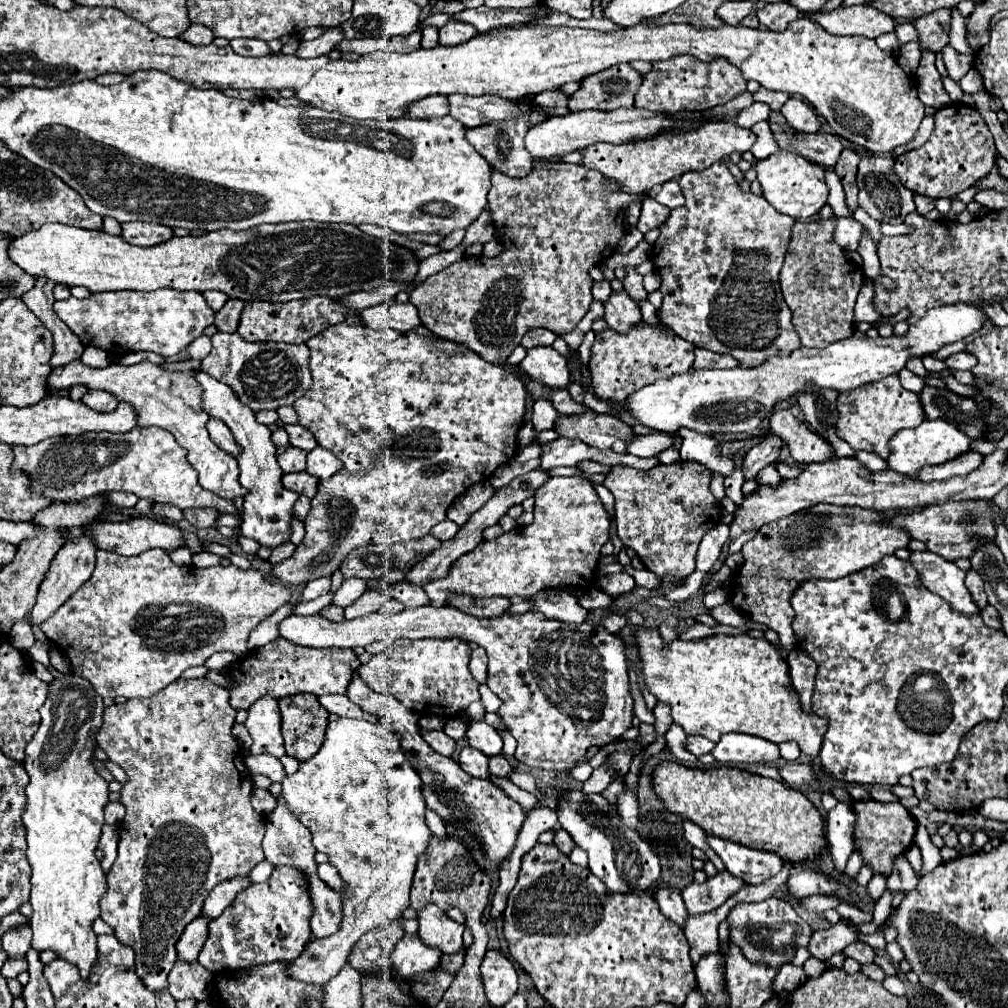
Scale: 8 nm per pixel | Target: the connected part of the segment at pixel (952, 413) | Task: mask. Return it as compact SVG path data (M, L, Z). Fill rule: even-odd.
M925 387L919 397L927 419L947 419L957 425L969 439L985 437L985 417L981 417L977 405L969 397L961 397L949 389L935 387Z

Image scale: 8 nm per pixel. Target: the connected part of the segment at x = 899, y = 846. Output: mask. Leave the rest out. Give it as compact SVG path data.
M863 799L855 801L851 805L855 813L855 825L853 825L853 843L855 851L863 857L863 863L873 869L873 875L885 875L889 877L895 865L895 859L903 855L911 845L917 831L917 823L911 817L911 813L901 803L881 803L875 799Z

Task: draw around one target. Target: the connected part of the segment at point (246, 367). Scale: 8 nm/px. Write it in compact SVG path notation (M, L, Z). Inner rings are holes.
M215 333L211 337L213 349L201 361L201 369L215 377L217 381L229 385L239 401L251 407L255 413L261 409L277 409L281 405L293 405L311 385L311 371L309 371L309 349L305 345L289 345L289 343L247 343L237 333Z

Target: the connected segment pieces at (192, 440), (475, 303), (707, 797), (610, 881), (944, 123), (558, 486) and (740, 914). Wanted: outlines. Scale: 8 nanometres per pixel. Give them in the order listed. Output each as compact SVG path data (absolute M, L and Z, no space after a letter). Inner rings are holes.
M79 359L53 369L47 385L51 391L59 391L59 389L69 389L77 383L87 385L89 389L103 389L109 391L113 395L117 395L119 401L129 401L139 415L139 427L151 427L157 425L161 429L167 429L175 441L187 449L187 459L193 465L193 469L199 473L199 483L203 489L213 491L225 499L235 499L235 497L245 497L247 489L241 489L239 483L239 467L237 467L237 459L231 457L229 453L225 453L223 449L219 449L205 425L209 421L209 415L201 409L201 387L197 385L193 373L197 373L199 369L189 369L189 371L167 371L157 363L137 363L137 365L121 365L121 363L111 363L103 369L91 369L87 365L83 365Z
M555 163L551 169L535 167L525 179L511 179L495 171L491 179L489 211L505 253L493 259L483 257L479 261L479 257L471 257L449 265L415 287L409 301L417 307L421 323L435 337L461 343L489 363L505 363L529 329L543 327L555 335L565 335L577 327L593 301L593 279L587 271L611 255L623 233L623 209L635 199L643 201L645 195L623 193L599 171L567 163Z
M663 761L653 773L653 785L671 813L691 819L705 833L751 849L777 853L783 861L793 865L819 859L821 851L829 845L825 839L825 819L819 809L801 791L795 791L781 781L733 767L703 771Z
M569 789L557 801L559 825L569 831L575 845L589 855L589 869L613 893L651 891L659 883L659 859L635 829L621 825L619 813L603 795L585 795L581 789Z
M953 103L935 113L935 129L923 147L907 151L895 159L895 173L909 191L941 199L955 197L975 185L977 179L987 177L995 161L997 149L993 135L979 111L963 103Z
M585 475L575 477L551 477L541 485L535 493L535 519L527 527L515 527L509 533L503 533L497 539L481 541L473 551L461 555L451 567L447 577L425 583L425 593L431 597L429 605L443 607L449 603L449 595L467 595L471 599L487 599L487 597L531 597L543 589L551 587L573 587L573 589L589 589L597 581L597 565L599 565L599 549L609 541L609 517L607 511L589 483Z
M769 897L761 903L739 903L731 909L729 935L735 945L741 947L749 961L763 961L771 967L781 967L789 963L799 947L807 947L811 939L811 927L793 911L787 901Z

